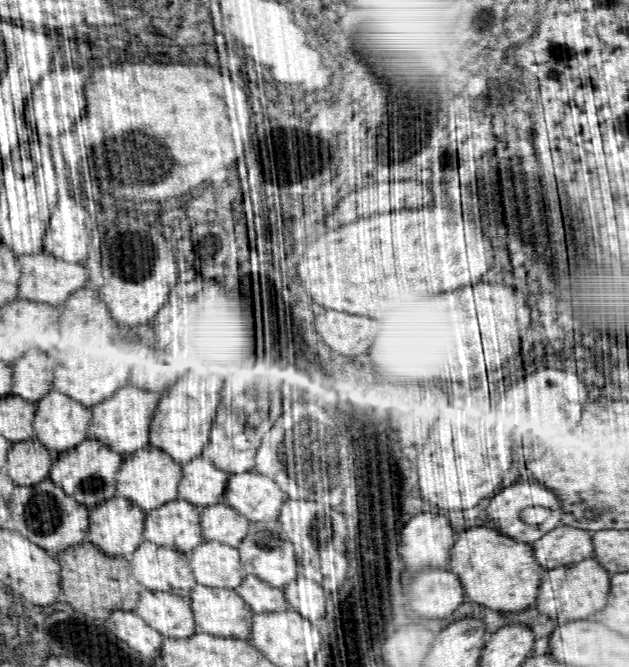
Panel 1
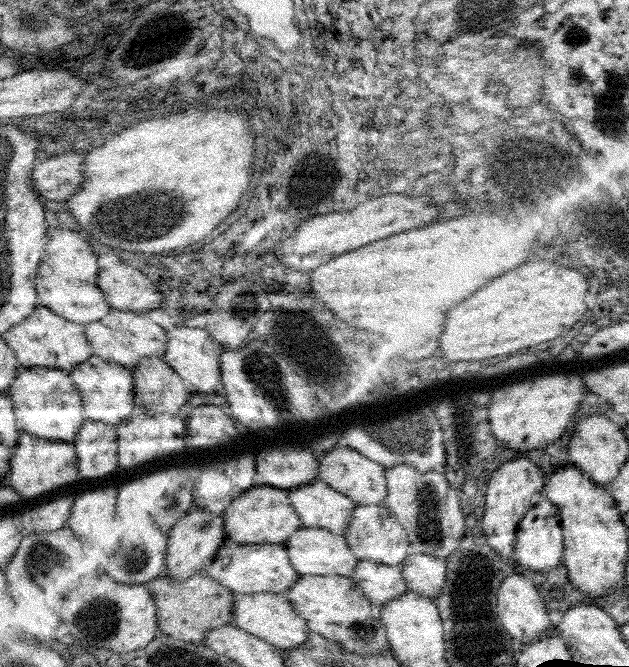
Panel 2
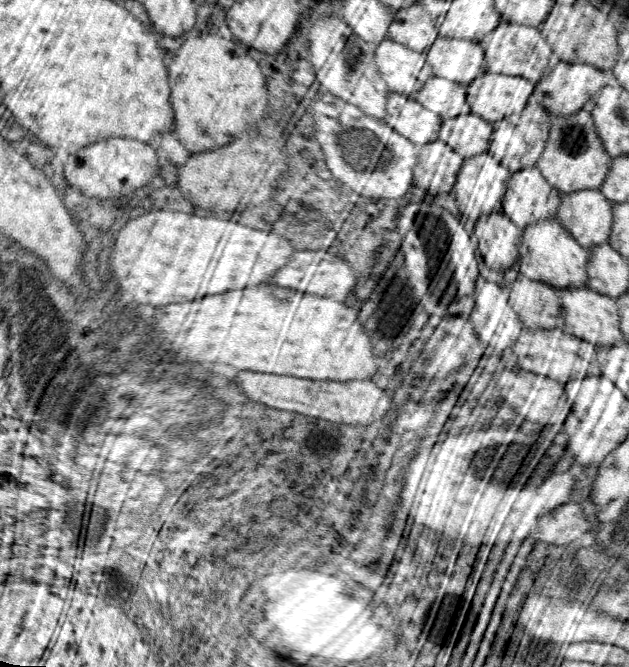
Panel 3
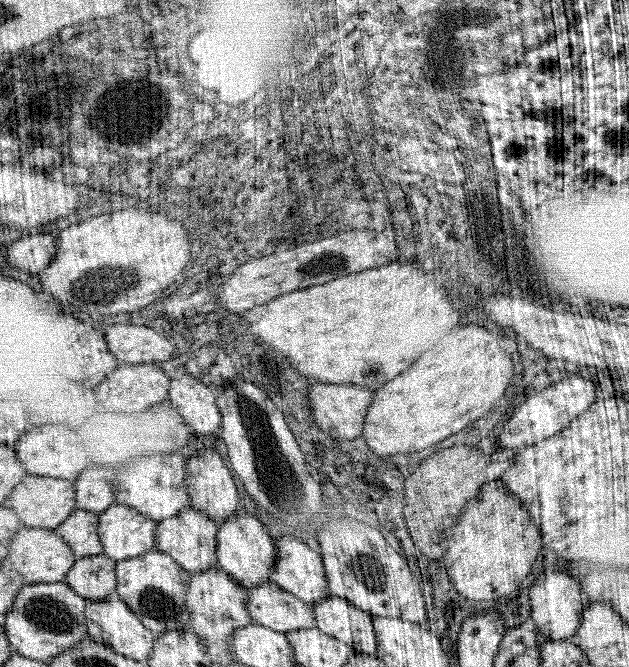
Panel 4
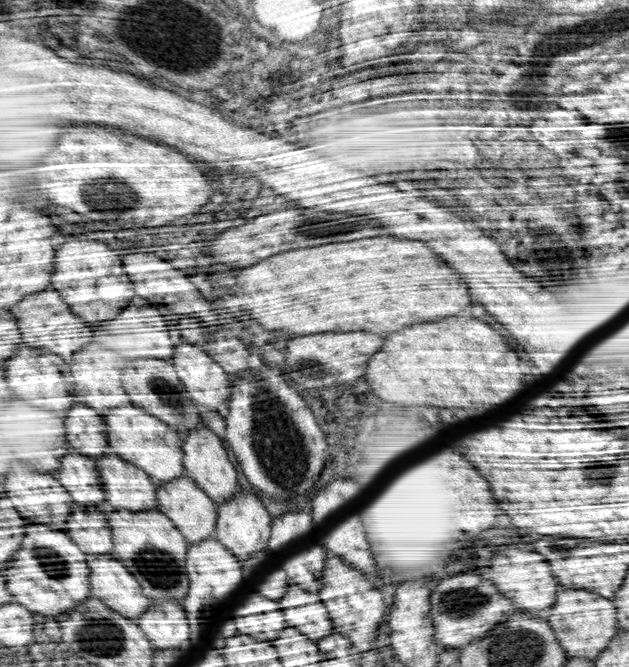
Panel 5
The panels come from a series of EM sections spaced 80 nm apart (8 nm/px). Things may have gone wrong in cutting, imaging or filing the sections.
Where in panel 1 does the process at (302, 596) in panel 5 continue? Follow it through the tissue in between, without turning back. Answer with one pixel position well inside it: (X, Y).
(267, 553)

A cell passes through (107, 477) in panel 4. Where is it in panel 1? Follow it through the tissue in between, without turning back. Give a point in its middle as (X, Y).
(33, 376)

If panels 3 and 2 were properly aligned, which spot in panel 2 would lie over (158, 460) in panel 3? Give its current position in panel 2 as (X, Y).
(427, 116)

